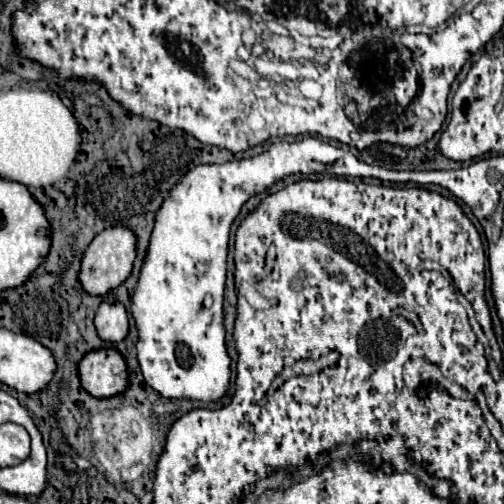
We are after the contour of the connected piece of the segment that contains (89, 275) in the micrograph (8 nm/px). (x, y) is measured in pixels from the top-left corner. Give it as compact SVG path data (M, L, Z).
M112 227L104 229L92 243L88 245L82 261L80 261L80 273L78 281L82 289L90 295L106 295L108 291L116 289L132 271L132 263L136 257L136 237L126 227Z

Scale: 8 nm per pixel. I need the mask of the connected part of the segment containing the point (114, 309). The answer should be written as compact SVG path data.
M104 301L94 317L94 327L98 337L108 343L118 343L128 333L128 317L122 303L108 303Z

